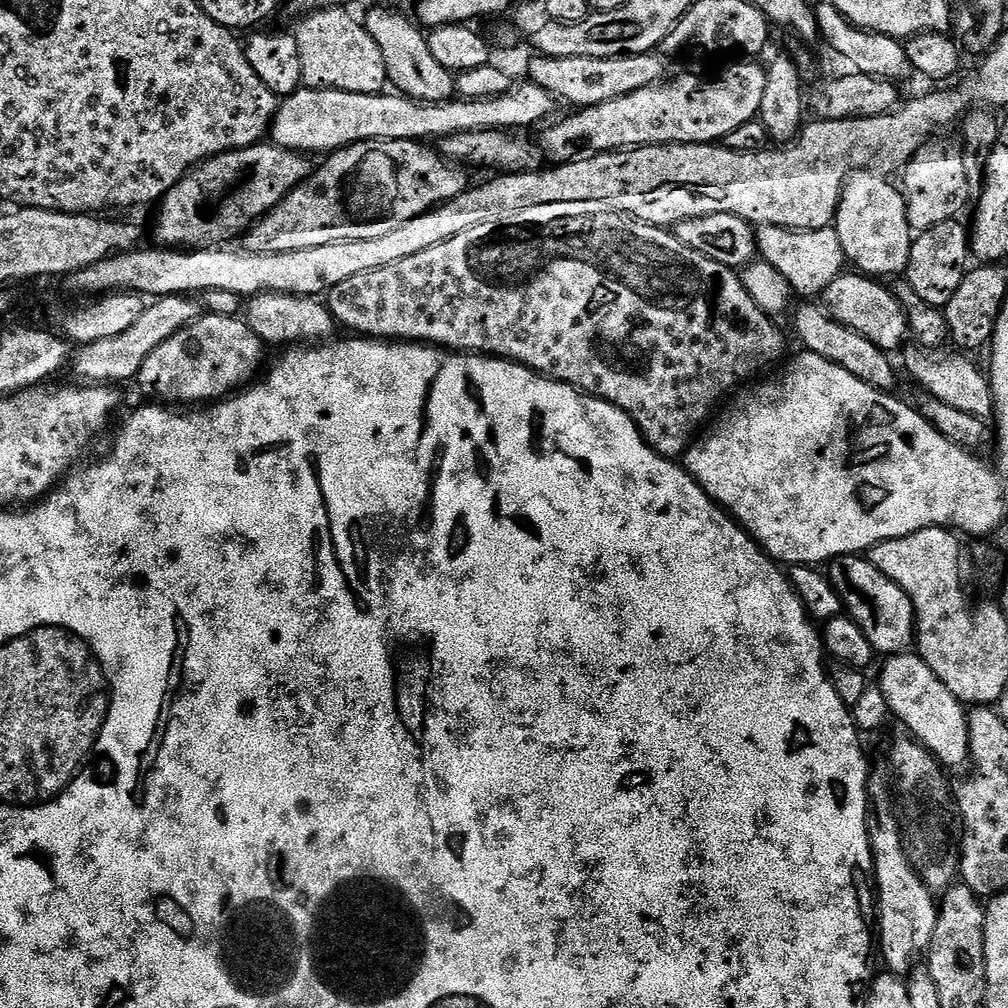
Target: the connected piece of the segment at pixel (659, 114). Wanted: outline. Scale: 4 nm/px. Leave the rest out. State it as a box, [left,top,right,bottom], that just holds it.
[538,62,766,165]

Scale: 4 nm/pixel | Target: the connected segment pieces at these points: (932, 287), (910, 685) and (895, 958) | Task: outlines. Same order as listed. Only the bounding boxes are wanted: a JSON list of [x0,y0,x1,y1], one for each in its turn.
[[906,219,970,309],[878,651,969,770],[868,771,938,974]]

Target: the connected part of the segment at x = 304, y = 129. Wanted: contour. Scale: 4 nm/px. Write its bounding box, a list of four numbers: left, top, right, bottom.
[270,82,554,154]

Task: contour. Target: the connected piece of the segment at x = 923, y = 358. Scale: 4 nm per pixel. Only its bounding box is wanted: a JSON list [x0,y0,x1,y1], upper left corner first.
[902,346,994,421]

